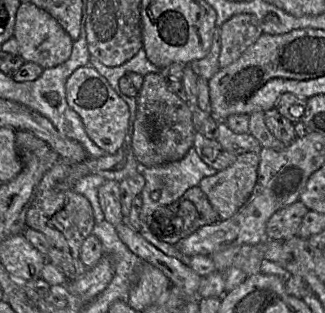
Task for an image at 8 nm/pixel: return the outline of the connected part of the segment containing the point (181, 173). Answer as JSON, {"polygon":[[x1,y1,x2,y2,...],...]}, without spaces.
{"polygon":[[192,148,182,159,164,165,141,168,146,182,140,193,142,208,140,213,141,227,139,232,153,246,170,257,182,260,183,254,174,246,156,237,151,229,154,214,160,209,176,202,188,189,198,186,200,181,214,175,217,170,207,165]]}

